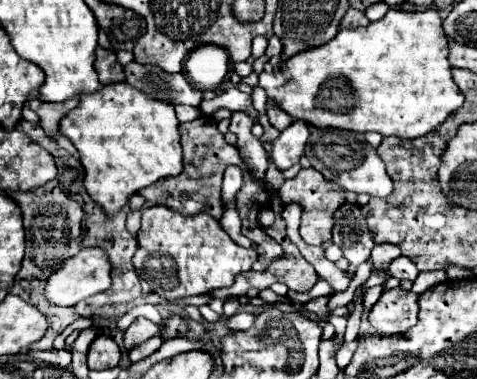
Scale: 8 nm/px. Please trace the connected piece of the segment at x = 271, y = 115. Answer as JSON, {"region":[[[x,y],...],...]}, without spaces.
{"region":[[[268,107],[268,119],[270,119],[270,125],[276,127],[278,131],[284,131],[294,121],[290,115],[286,115],[284,111],[280,111],[276,107]]]}

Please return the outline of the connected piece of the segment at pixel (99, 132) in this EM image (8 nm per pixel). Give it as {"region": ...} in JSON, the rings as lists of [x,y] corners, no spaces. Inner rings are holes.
{"region":[[[126,81],[106,85],[98,93],[80,93],[78,107],[60,121],[60,131],[80,153],[86,191],[108,213],[120,211],[130,195],[158,179],[182,173],[178,127],[172,103],[148,97]]]}

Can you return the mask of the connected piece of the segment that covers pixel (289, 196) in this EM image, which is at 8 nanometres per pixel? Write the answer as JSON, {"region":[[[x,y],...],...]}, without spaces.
{"region":[[[314,167],[302,169],[294,179],[284,181],[280,187],[280,197],[284,203],[296,201],[304,207],[302,213],[302,237],[312,245],[322,245],[332,239],[332,227],[334,227],[334,213],[346,203],[346,191],[340,185],[334,185],[332,181],[326,181],[322,173],[318,173]]]}

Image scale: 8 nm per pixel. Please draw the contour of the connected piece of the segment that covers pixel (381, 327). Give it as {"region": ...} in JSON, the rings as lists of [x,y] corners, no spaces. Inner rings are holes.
{"region":[[[402,287],[384,291],[368,319],[380,335],[404,333],[418,321],[418,293]]]}

